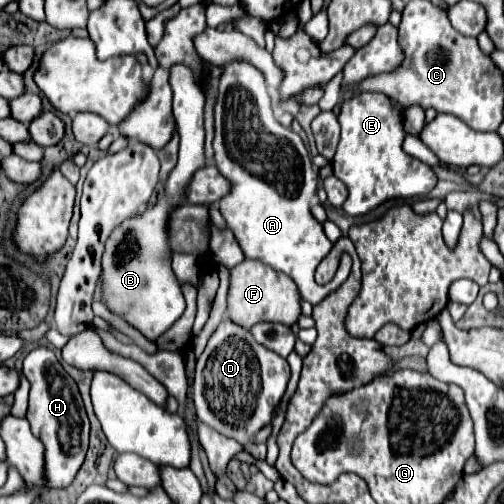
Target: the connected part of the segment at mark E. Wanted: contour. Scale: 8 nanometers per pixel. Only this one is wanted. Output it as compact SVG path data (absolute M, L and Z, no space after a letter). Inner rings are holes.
M363 92L351 100L345 100L339 112L339 124L340 139L331 164L333 174L349 188L349 198L343 204L343 210L349 216L365 216L393 198L425 196L437 186L437 176L431 166L405 154L403 114L391 104L387 96ZM357 154L363 154L363 164L355 162Z

